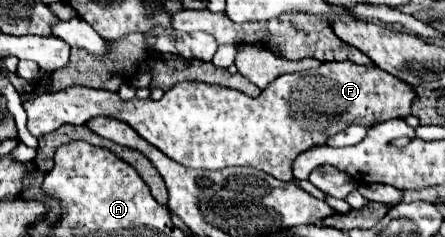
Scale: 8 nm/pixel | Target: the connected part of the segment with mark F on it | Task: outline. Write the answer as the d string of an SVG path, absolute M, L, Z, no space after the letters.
M322 62L320 68L308 72L294 72L276 78L258 98L248 98L242 92L202 84L202 82L180 82L160 100L120 100L116 92L108 90L94 90L84 86L70 86L60 92L46 92L32 100L24 100L22 106L28 112L28 128L34 136L48 134L58 130L62 124L86 124L94 116L112 116L112 114L126 114L126 116L112 116L120 122L130 124L144 140L152 146L162 150L168 158L188 166L188 168L206 168L206 170L220 170L226 166L252 166L258 168L278 180L292 180L290 164L292 160L312 146L320 146L326 138L350 124L360 126L374 126L384 120L392 118L406 118L410 114L410 106L416 92L414 88L400 82L396 76L376 68L376 66L360 66L354 62Z

